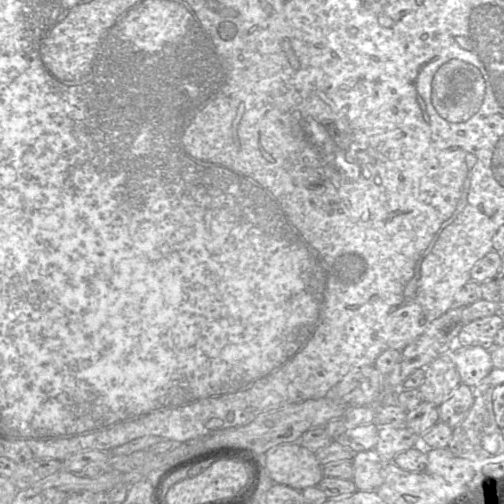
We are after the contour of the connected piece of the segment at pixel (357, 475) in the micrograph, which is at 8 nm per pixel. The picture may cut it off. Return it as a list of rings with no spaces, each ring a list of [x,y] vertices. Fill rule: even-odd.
[[[375,449],[357,452],[352,457],[353,478],[357,490],[376,491],[382,483],[385,461]]]

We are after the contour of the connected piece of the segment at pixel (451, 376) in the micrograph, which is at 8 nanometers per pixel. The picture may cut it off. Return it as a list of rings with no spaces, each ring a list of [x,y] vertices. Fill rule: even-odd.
[[[445,353],[425,367],[425,378],[418,388],[425,401],[439,406],[446,401],[461,379],[451,353]]]

